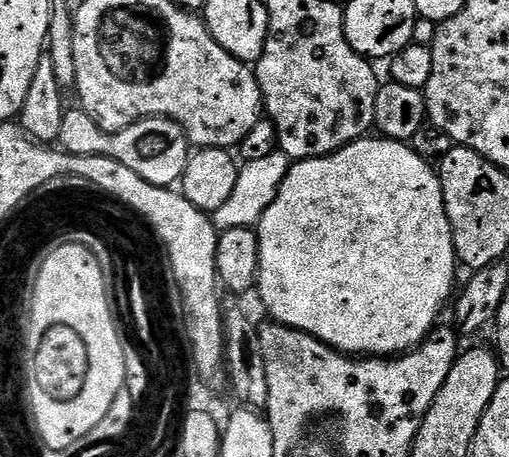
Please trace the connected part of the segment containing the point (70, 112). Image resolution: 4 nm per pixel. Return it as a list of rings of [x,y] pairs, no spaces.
[[[77,106],[66,109],[57,142],[64,151],[76,156],[115,158],[139,174],[144,181],[161,187],[172,187],[180,181],[191,155],[191,145],[185,131],[175,120],[149,117],[137,120],[119,132],[105,132],[89,114]]]

